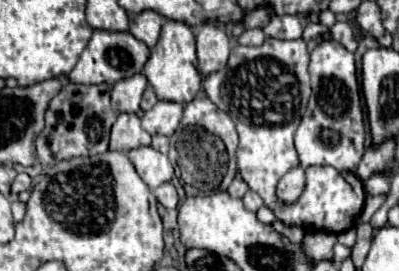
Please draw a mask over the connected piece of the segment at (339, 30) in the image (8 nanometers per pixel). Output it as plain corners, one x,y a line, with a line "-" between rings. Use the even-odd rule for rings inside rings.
337,21
329,30
334,40
340,42
347,50
355,52
358,42
355,40
353,30
348,22

